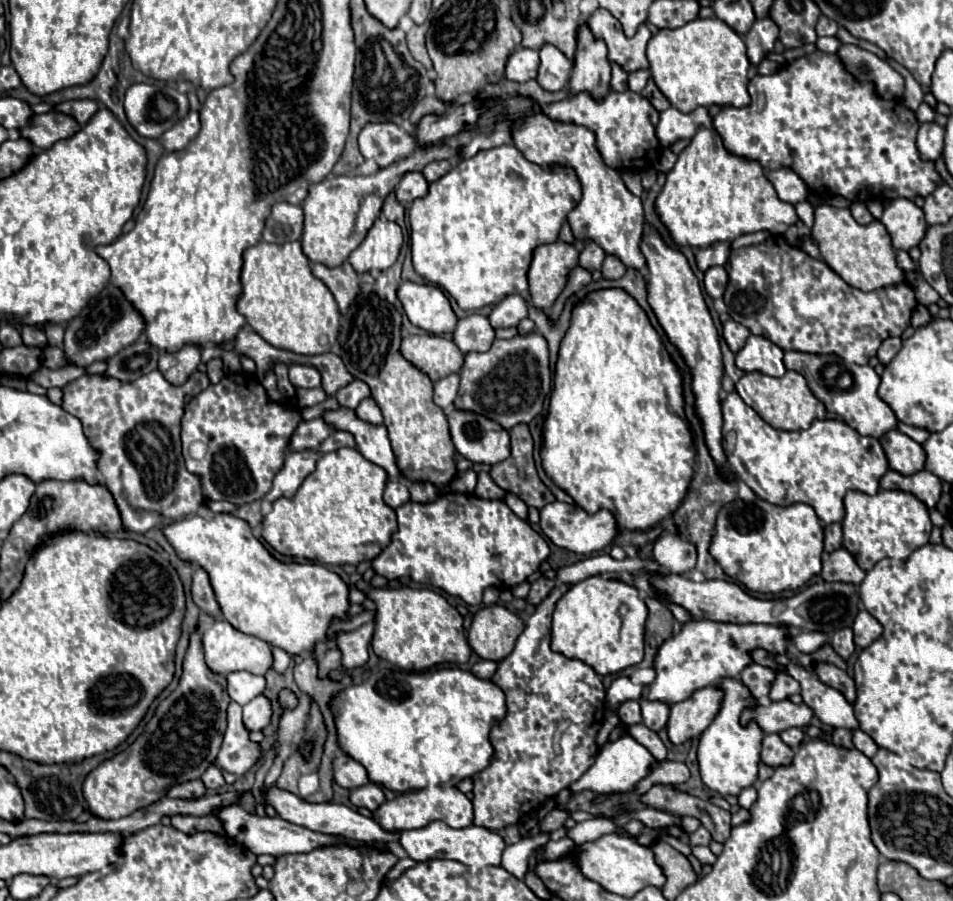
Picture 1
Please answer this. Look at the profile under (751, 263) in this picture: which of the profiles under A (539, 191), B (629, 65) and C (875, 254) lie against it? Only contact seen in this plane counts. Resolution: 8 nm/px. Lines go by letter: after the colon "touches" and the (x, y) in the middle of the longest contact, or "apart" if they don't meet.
A: apart
B: apart
C: touches (854, 286)

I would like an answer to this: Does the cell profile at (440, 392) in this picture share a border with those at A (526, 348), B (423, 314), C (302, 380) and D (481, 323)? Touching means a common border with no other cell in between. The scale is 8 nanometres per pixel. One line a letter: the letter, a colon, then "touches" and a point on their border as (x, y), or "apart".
A: touches (458, 390)
B: apart
C: apart
D: apart

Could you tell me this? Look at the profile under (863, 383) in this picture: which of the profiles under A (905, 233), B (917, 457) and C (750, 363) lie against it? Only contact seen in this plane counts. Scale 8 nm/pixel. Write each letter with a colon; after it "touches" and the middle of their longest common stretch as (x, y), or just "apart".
A: apart
B: touches (887, 432)
C: touches (784, 361)

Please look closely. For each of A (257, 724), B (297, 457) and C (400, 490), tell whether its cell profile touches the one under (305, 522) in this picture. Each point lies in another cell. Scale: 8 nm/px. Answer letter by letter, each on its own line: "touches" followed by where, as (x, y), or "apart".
A: apart
B: touches (300, 484)
C: touches (383, 497)

